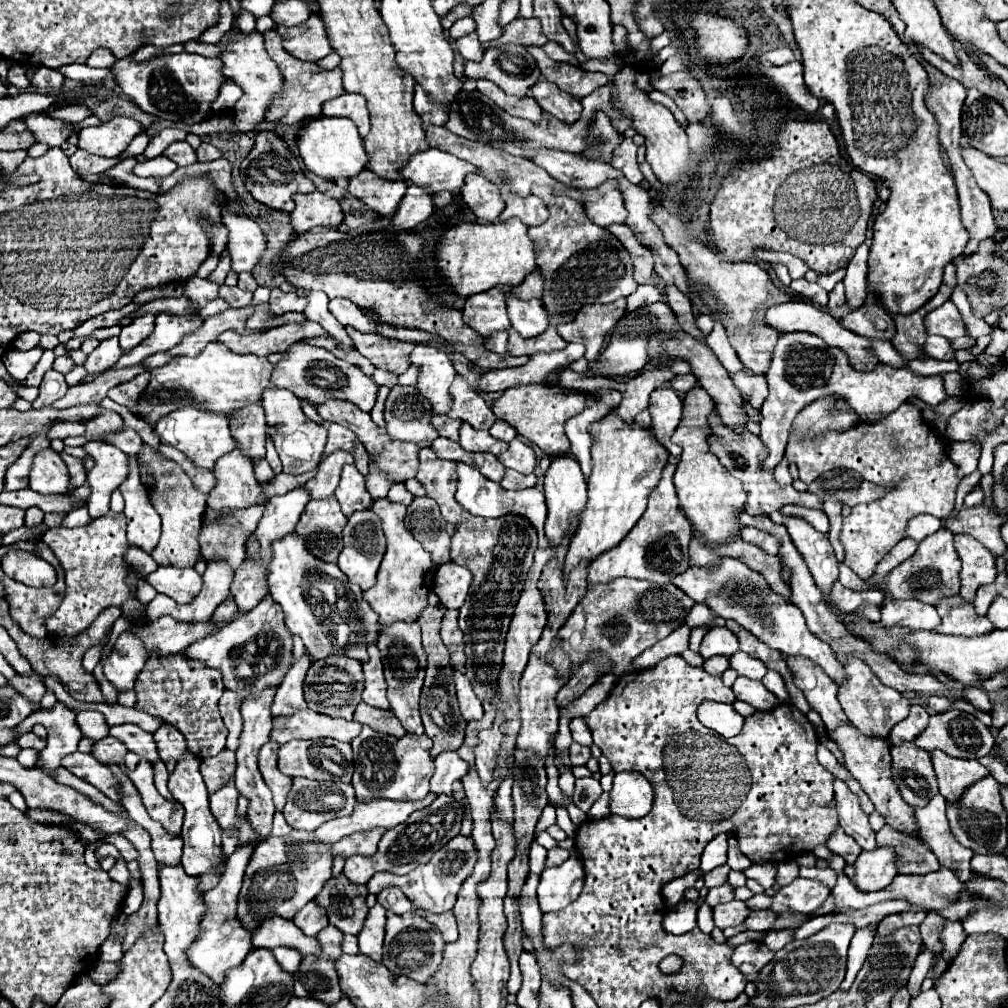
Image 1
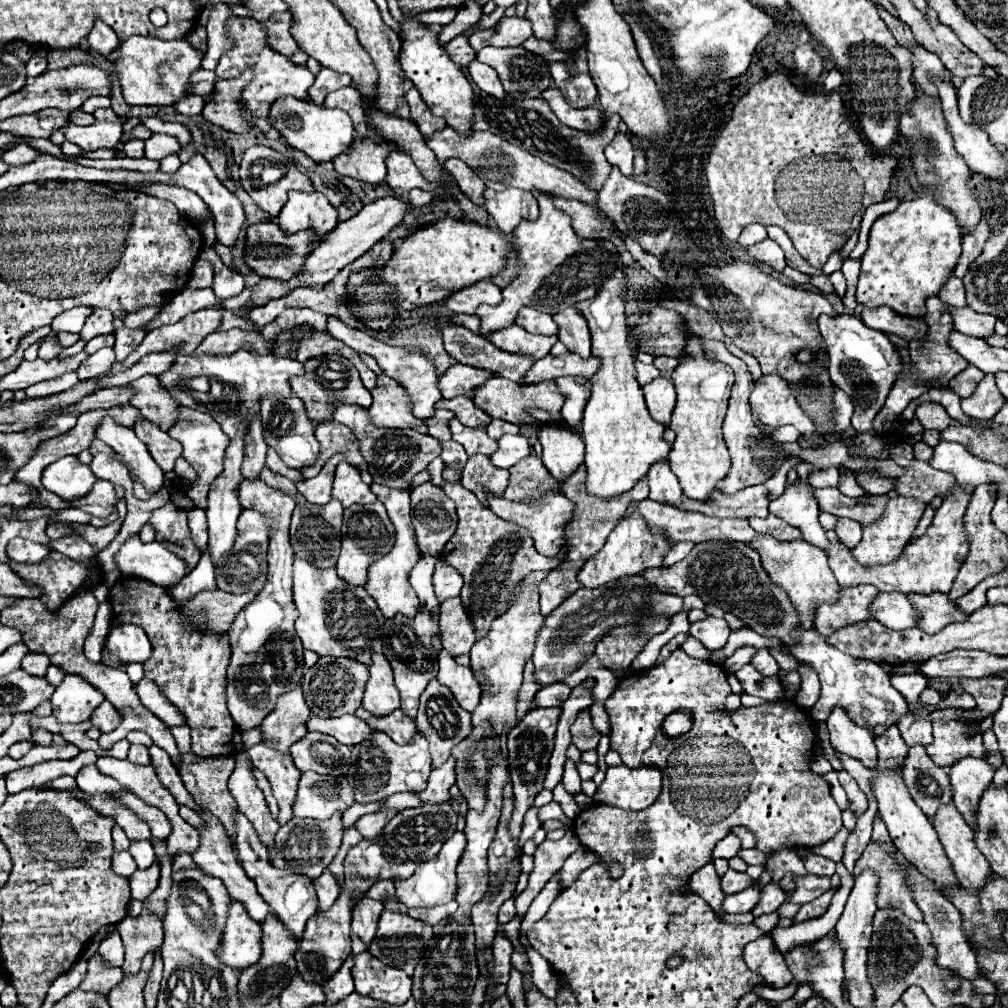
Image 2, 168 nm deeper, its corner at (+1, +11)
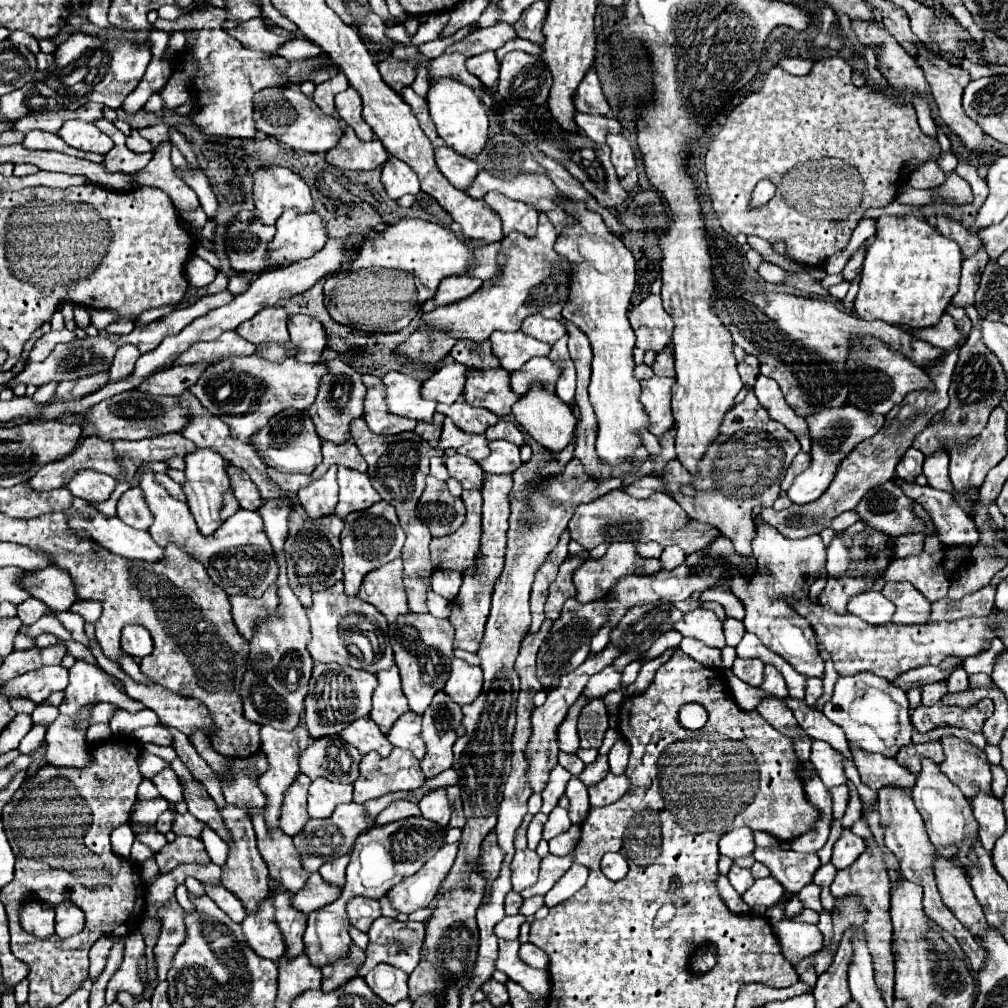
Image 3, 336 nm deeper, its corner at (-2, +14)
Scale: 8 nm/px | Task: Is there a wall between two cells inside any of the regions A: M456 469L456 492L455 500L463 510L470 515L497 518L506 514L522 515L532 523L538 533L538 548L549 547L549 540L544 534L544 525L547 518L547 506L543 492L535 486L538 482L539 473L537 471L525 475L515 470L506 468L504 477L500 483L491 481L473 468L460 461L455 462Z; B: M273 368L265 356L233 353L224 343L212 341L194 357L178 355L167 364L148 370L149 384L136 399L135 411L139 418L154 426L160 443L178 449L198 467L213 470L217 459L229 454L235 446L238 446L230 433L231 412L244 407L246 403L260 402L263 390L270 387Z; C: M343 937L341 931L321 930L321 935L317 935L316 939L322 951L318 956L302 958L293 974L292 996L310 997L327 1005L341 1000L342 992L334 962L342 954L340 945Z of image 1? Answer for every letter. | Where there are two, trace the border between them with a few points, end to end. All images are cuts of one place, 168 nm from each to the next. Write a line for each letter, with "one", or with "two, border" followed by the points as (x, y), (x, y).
A: two, border (499, 484), (508, 489), (534, 486)
B: two, border (228, 417), (209, 407), (186, 404), (168, 412), (154, 425)
C: one

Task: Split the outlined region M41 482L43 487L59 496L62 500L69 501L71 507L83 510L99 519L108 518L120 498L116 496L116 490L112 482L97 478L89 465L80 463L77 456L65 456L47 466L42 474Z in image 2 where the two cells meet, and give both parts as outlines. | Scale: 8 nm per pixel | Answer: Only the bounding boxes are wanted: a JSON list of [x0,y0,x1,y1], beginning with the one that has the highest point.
[[41,455,98,502],[70,479,120,519]]

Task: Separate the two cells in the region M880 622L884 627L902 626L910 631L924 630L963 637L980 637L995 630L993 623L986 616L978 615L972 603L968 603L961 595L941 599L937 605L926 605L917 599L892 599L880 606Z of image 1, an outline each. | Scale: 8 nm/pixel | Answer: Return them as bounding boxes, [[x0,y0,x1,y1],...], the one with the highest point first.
[[934,595,995,637],[880,599,941,631]]

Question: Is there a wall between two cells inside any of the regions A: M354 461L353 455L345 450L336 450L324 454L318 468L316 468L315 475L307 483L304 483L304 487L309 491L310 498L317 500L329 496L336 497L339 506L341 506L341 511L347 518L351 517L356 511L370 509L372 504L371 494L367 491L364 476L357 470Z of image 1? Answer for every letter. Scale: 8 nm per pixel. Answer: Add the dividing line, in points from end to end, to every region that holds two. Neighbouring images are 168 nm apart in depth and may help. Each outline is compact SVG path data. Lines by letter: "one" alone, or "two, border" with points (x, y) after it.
A: two, border (353, 464), (347, 463), (341, 469), (338, 483), (333, 491), (334, 495)

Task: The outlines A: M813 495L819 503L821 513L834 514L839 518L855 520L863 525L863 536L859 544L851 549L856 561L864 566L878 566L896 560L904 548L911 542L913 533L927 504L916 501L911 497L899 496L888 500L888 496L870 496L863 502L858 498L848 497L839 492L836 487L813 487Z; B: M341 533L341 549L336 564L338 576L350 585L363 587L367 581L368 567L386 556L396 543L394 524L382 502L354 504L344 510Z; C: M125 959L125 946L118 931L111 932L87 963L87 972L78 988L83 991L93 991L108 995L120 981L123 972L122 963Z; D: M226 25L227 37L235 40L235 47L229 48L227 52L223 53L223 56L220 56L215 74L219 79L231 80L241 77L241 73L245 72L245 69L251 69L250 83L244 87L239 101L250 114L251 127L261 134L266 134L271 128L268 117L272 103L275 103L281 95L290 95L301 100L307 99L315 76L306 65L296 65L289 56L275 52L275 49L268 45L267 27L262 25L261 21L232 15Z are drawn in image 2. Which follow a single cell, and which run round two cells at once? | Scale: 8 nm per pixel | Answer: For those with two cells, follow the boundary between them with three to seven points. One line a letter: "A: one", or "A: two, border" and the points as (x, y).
A: two, border (889, 500), (877, 520), (863, 525)
B: one
C: two, border (98, 952), (99, 957), (107, 965), (120, 967)
D: one

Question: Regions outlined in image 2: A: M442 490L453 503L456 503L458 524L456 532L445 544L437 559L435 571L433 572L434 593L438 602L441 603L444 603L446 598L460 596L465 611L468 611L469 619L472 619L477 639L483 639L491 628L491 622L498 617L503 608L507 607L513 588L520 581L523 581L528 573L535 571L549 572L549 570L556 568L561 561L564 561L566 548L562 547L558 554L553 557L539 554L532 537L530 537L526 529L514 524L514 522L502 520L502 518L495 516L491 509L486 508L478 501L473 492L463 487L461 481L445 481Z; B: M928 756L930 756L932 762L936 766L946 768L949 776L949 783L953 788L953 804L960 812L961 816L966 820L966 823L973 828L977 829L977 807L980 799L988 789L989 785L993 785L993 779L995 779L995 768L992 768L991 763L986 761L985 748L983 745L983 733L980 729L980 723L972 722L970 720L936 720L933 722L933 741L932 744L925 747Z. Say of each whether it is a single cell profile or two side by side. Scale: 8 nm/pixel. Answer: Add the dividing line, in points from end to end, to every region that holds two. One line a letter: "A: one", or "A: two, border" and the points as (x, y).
A: two, border (438, 558), (449, 563), (462, 579), (460, 595)
B: two, border (985, 758), (964, 756), (946, 768)

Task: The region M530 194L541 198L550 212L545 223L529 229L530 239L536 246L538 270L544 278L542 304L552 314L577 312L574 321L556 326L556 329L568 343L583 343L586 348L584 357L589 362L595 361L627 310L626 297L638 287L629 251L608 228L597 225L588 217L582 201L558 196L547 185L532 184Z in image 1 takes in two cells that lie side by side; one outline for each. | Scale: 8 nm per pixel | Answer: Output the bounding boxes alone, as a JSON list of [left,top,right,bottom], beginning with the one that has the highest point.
[[529,184,638,314],[556,298,626,362]]

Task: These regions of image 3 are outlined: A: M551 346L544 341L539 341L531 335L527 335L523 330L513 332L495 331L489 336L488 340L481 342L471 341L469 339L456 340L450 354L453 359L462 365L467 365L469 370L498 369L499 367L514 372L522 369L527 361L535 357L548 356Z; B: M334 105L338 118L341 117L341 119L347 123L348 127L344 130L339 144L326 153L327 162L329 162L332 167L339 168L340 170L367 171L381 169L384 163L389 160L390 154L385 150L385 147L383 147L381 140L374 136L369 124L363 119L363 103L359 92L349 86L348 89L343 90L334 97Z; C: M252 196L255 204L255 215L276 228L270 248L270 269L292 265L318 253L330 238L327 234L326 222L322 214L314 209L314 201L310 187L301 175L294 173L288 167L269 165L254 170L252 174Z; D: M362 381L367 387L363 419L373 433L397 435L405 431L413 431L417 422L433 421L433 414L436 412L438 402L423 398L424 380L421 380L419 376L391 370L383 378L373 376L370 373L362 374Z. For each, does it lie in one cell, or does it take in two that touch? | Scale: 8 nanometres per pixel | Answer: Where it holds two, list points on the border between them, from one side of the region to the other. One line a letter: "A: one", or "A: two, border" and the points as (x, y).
A: two, border (487, 340), (490, 342), (492, 352), (498, 358), (501, 366)
B: two, border (348, 126), (364, 140), (374, 138)
C: two, border (313, 208), (302, 212), (295, 207), (290, 207), (276, 220), (274, 225)
D: two, border (382, 378), (386, 387), (387, 408), (416, 422)

